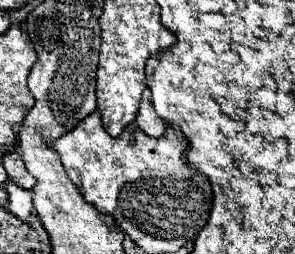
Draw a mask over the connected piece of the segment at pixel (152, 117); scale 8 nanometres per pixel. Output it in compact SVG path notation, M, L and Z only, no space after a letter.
M144 89L142 93L142 101L140 101L140 111L136 117L136 125L150 137L162 137L166 133L166 123L156 115L154 107L152 107L152 97L150 91Z

